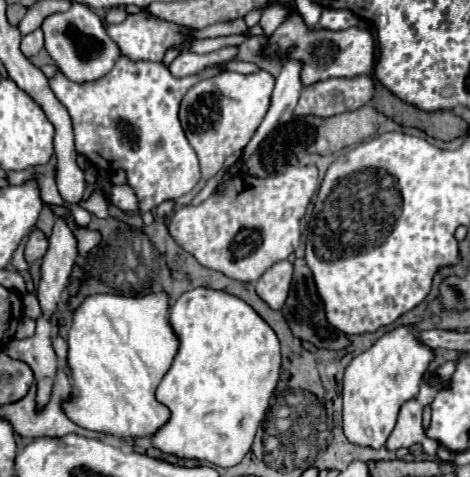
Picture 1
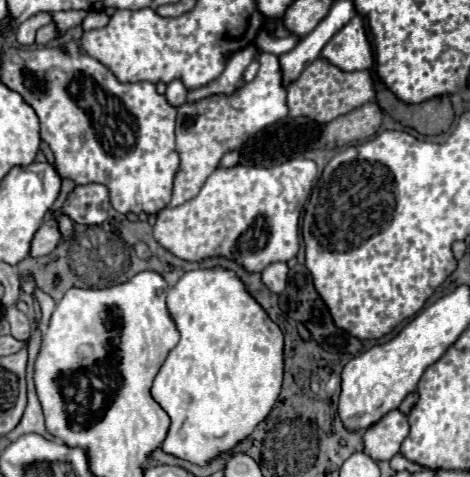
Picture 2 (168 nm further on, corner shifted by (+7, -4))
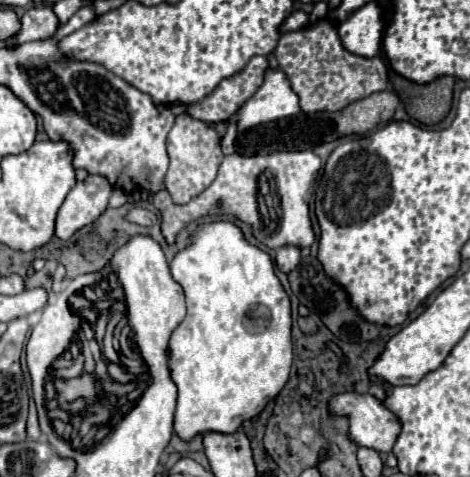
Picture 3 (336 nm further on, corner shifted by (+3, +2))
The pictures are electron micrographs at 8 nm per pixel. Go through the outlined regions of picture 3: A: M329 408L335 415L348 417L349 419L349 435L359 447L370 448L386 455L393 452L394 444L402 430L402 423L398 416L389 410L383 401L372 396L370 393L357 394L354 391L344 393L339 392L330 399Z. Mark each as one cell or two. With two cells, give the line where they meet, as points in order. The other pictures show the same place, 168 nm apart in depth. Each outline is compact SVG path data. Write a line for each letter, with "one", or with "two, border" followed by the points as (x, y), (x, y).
A: one

